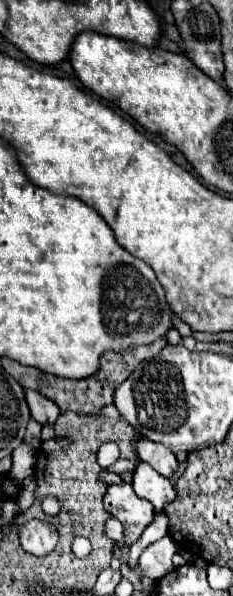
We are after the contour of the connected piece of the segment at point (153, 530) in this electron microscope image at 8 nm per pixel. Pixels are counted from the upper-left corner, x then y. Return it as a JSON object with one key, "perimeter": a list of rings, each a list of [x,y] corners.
{"perimeter":[[[161,511],[161,513],[155,513],[155,519],[147,525],[147,529],[143,531],[143,535],[141,535],[141,539],[129,549],[129,555],[135,555],[135,561],[139,559],[139,555],[141,555],[141,551],[147,547],[147,545],[151,545],[151,543],[155,543],[157,539],[161,539],[161,537],[165,537],[167,535],[167,529],[169,529],[169,519],[167,519],[167,515]]]}

